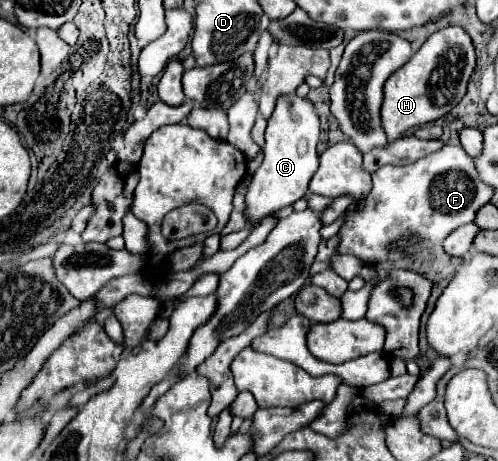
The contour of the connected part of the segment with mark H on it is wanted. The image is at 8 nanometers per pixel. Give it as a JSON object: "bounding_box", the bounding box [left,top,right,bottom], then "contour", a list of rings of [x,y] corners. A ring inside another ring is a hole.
{"bounding_box":[380,27,474,141],"contour":[[[446,27],[426,39],[416,55],[384,83],[384,101],[380,107],[382,127],[388,141],[398,139],[406,129],[436,121],[460,103],[468,79],[474,71],[474,45],[462,27]]]}

